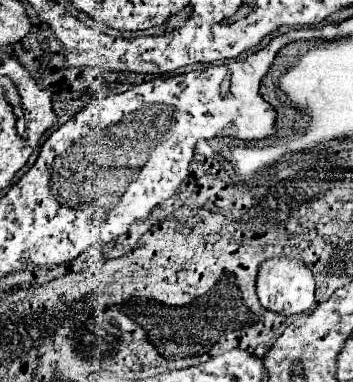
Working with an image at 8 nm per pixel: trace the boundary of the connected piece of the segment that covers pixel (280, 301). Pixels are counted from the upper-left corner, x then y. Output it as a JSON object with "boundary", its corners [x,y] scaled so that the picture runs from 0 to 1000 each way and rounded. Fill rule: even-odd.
{"boundary":[[[759,678],[742,688],[725,730],[725,762],[737,798],[788,825],[822,830],[839,819],[867,819],[890,793],[890,730],[878,704],[839,678]]]}

